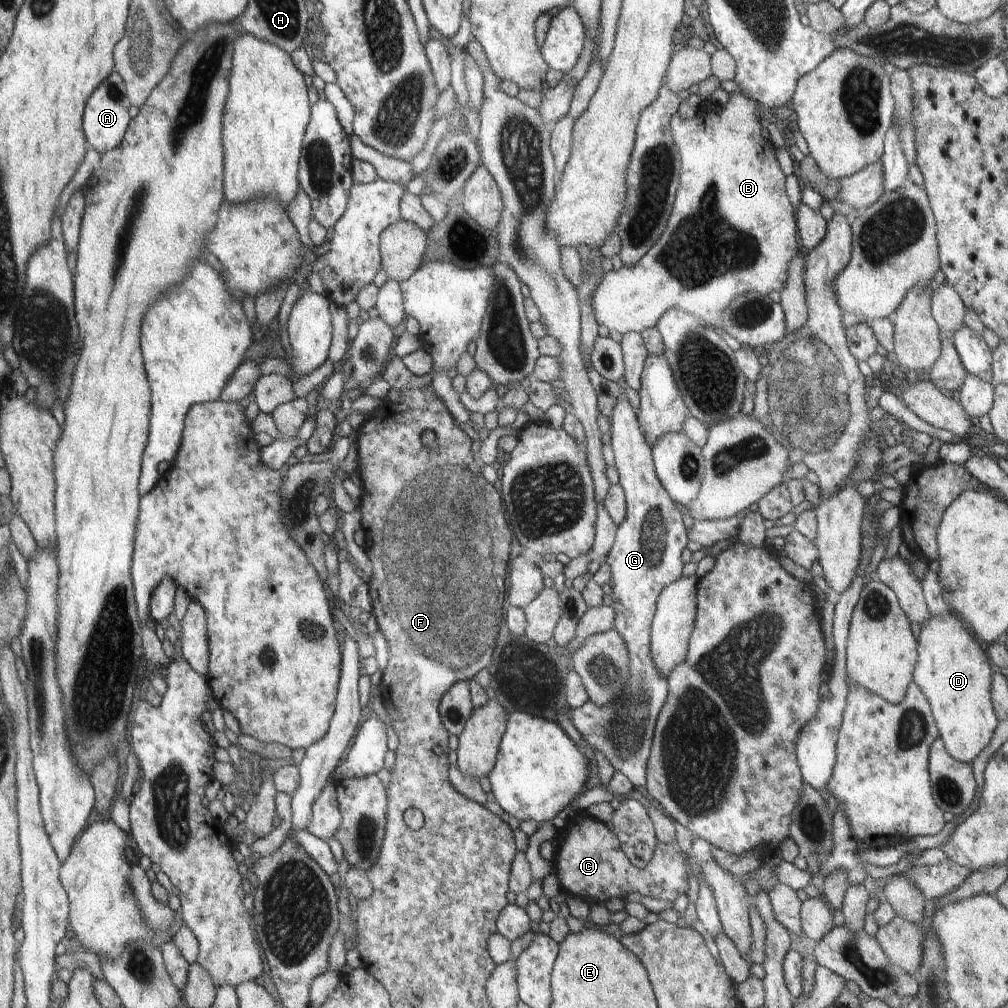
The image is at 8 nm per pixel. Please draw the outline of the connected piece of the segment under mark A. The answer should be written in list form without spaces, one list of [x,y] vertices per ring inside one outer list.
[[[114,71],[100,86],[96,87],[96,90],[92,92],[92,96],[86,102],[83,114],[83,131],[89,144],[88,148],[96,150],[101,155],[118,148],[122,140],[124,140],[126,130],[128,130],[130,124],[131,118],[128,114],[130,106],[124,81]]]

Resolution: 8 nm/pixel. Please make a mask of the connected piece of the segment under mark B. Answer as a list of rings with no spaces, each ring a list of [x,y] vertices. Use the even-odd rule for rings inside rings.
[[[730,92],[729,99],[725,105],[716,103],[714,100],[702,101],[692,118],[682,118],[678,113],[672,116],[672,120],[670,120],[670,134],[672,134],[680,154],[681,169],[678,179],[678,194],[675,196],[671,215],[657,243],[652,245],[652,248],[640,259],[638,264],[634,264],[632,268],[623,266],[618,271],[610,270],[610,272],[603,275],[598,288],[592,294],[592,308],[594,308],[596,324],[606,326],[610,332],[615,330],[621,334],[626,334],[626,332],[641,333],[643,330],[655,327],[656,322],[660,320],[660,316],[664,312],[668,312],[670,308],[680,308],[680,310],[696,316],[698,321],[704,320],[707,326],[713,328],[718,326],[720,314],[730,306],[730,303],[736,296],[748,292],[768,295],[770,292],[780,292],[785,287],[785,282],[788,280],[788,264],[799,253],[798,240],[796,240],[796,234],[798,234],[796,209],[790,203],[788,195],[786,195],[786,175],[784,175],[776,160],[776,148],[769,139],[765,139],[762,136],[761,128],[758,104],[753,100],[748,100],[748,98],[738,92]]]

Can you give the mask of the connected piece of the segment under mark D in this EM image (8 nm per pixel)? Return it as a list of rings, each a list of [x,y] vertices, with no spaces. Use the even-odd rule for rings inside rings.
[[[951,612],[947,615],[932,615],[921,624],[917,641],[917,662],[913,672],[913,682],[922,690],[930,703],[932,714],[939,730],[939,738],[944,742],[948,754],[964,764],[973,760],[990,744],[998,719],[990,698],[991,676],[994,668],[986,652],[978,644],[969,627]]]

